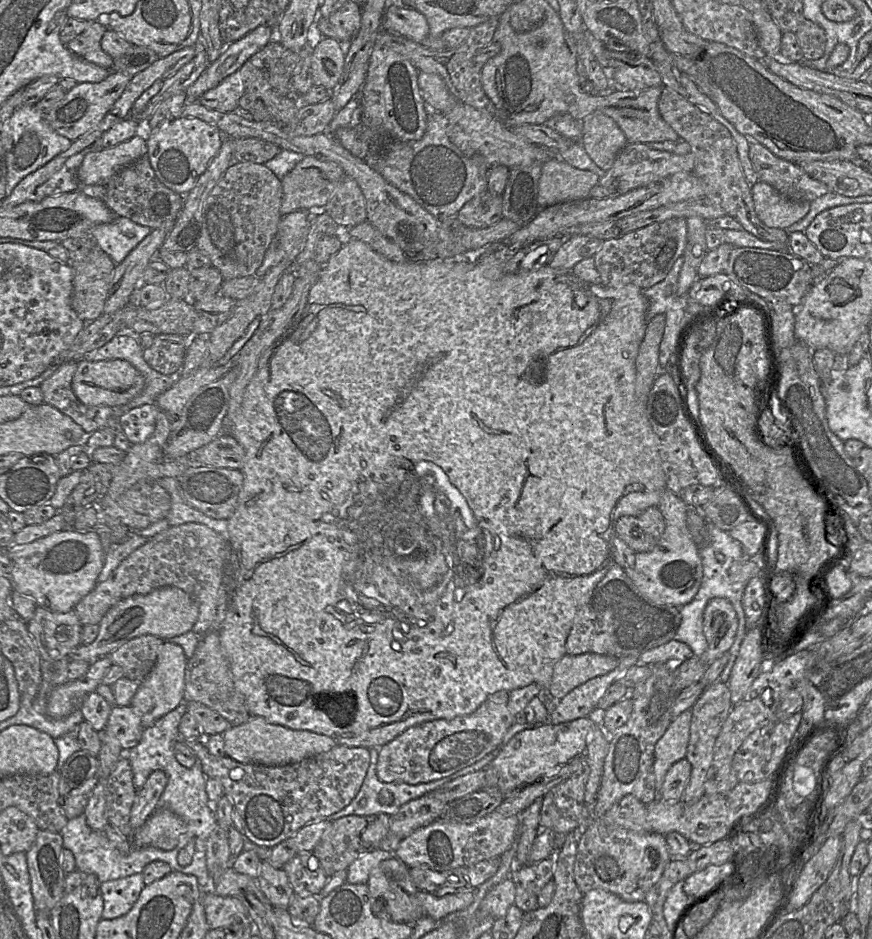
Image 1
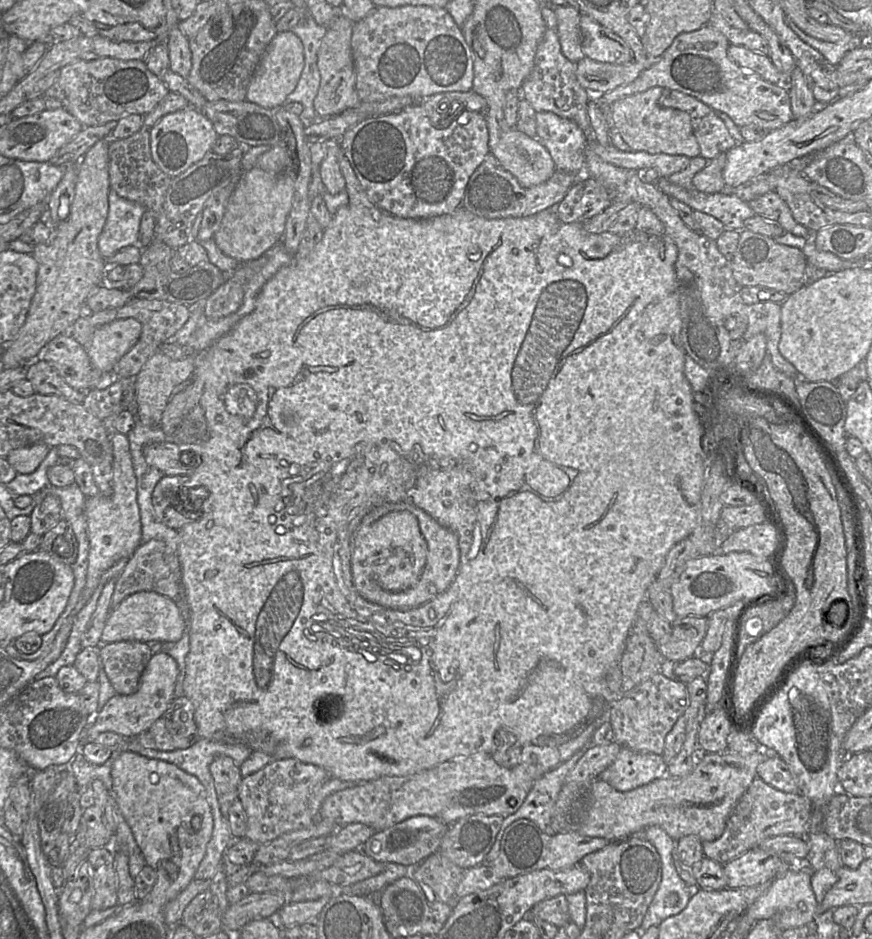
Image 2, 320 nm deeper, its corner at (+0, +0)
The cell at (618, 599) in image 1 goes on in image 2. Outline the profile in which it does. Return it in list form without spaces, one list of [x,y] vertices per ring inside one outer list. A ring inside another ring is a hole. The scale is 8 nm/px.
[[[704,616],[678,617],[672,624],[672,632],[666,644],[656,644],[666,660],[682,662],[693,657],[697,646],[703,641],[708,618]]]

